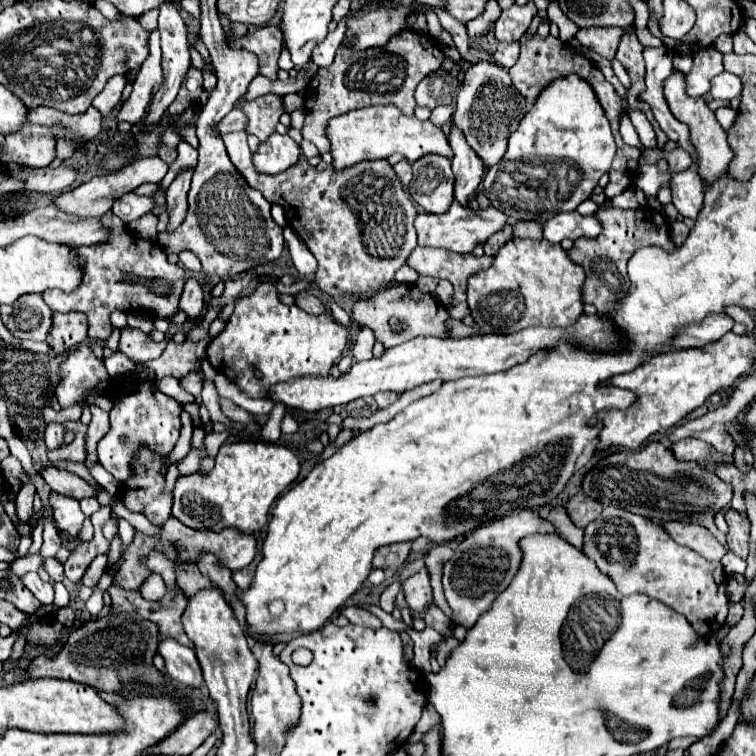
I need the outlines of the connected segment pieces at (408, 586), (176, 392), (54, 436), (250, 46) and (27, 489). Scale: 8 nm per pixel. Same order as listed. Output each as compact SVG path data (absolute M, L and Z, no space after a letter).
M421 568L417 574L403 580L403 592L405 592L407 606L413 612L423 612L425 606L433 602L433 590L431 590L427 568Z
M173 376L159 378L159 380L157 380L157 388L159 388L163 394L167 394L167 396L175 398L175 400L177 400L177 402L181 402L181 404L193 403L196 400L194 396L189 394L189 392L185 392L185 390L183 390L181 382L179 382L177 378L173 378Z
M47 424L47 430L45 430L47 450L57 450L63 444L63 434L65 434L65 426L61 426L61 424Z
M265 24L263 28L259 28L257 32L249 32L241 38L241 44L245 50L251 50L253 54L257 54L259 58L259 74L267 76L269 80L277 78L277 58L281 52L281 28L275 24Z
M23 484L23 488L19 490L17 498L15 498L15 506L17 506L17 516L27 522L29 514L31 514L31 502L35 500L35 488L31 484Z

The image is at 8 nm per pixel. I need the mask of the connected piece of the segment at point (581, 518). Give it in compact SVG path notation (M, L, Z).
M583 492L575 494L569 502L567 502L567 512L571 516L571 520L575 522L575 526L579 528L585 528L589 522L597 520L599 514L601 514L601 504L587 498Z

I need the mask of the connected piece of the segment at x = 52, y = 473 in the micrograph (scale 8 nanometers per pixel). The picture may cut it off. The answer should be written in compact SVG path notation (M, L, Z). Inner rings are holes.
M47 466L47 468L41 468L41 476L47 480L51 490L57 492L57 494L71 496L71 498L77 498L77 500L87 498L87 496L95 496L95 488L89 486L83 478L79 478L73 472L59 470L55 466Z

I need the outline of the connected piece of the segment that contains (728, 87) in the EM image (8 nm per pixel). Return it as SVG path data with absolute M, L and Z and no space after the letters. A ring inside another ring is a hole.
M721 72L719 76L715 76L711 80L709 94L715 100L723 100L723 102L733 100L735 96L741 94L741 80L739 80L739 76L735 76L731 72Z

